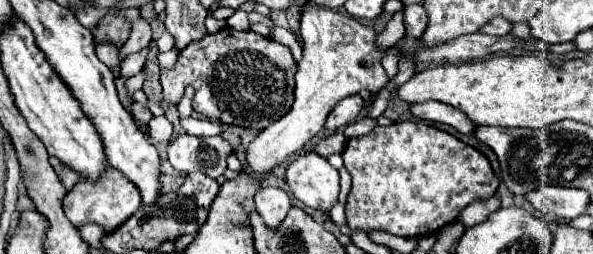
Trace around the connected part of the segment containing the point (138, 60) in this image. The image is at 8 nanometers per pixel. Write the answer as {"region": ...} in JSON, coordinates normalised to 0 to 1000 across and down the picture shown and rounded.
{"region":[[[241,185],[238,201],[218,217],[211,232],[211,248],[204,256],[204,303],[224,303],[224,295],[231,295],[241,272],[245,240],[248,240],[248,209],[251,209],[251,185]]]}

